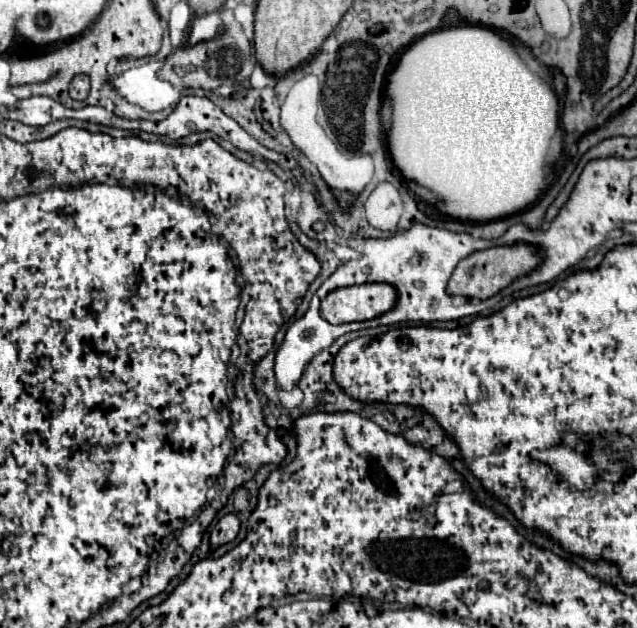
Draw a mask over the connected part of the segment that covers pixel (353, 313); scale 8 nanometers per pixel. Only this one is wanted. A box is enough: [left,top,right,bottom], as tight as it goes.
[321,282,397,324]

